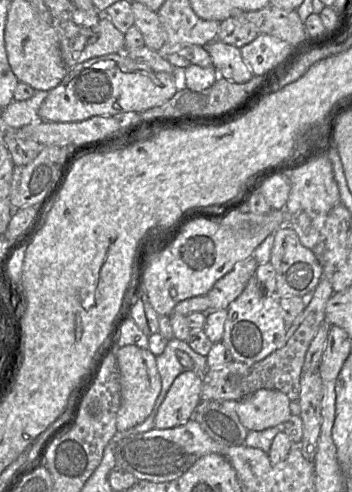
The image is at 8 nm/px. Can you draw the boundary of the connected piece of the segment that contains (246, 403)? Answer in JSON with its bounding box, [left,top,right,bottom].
[236,389,290,431]

